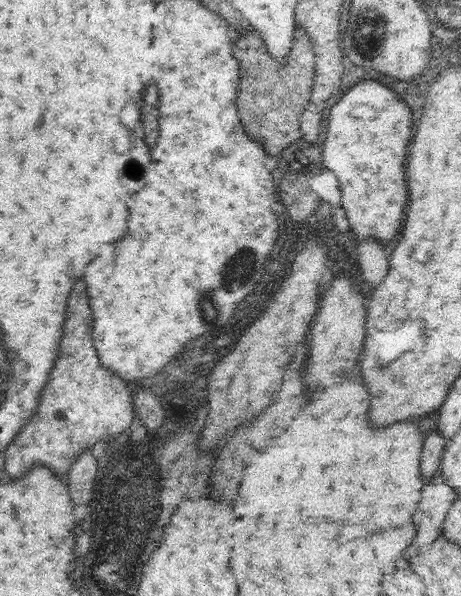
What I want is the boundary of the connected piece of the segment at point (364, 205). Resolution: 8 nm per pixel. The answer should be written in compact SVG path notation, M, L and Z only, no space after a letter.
M362 80L329 109L328 115L324 164L340 180L348 227L356 234L358 244L368 238L390 242L402 226L408 204L406 146L412 136L410 108L384 84Z

